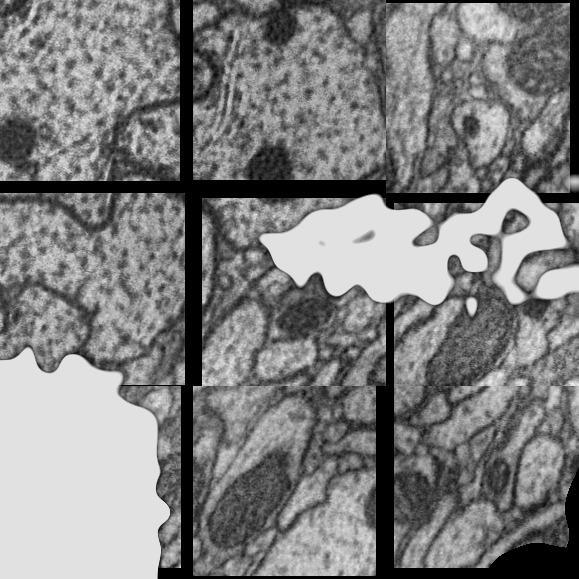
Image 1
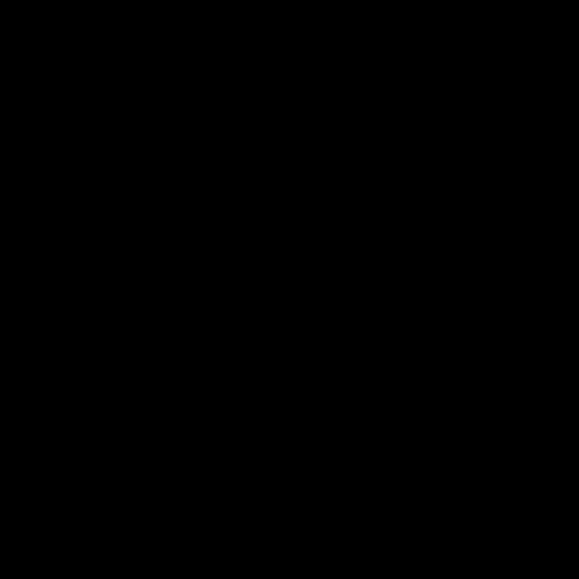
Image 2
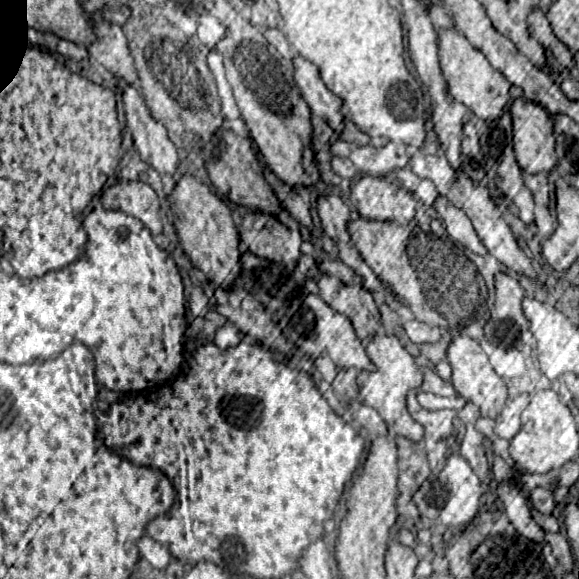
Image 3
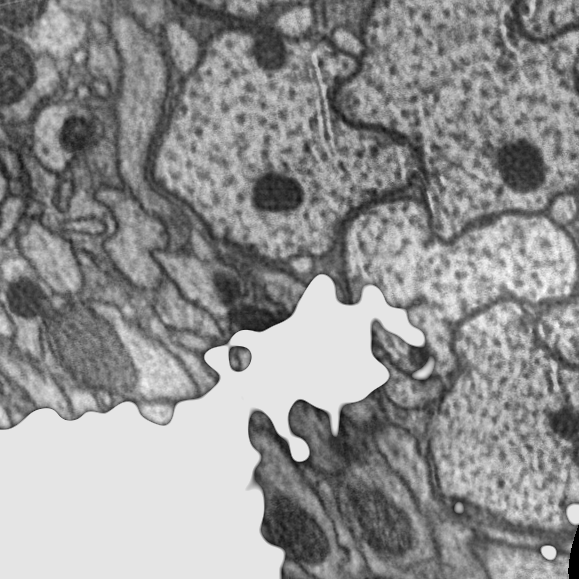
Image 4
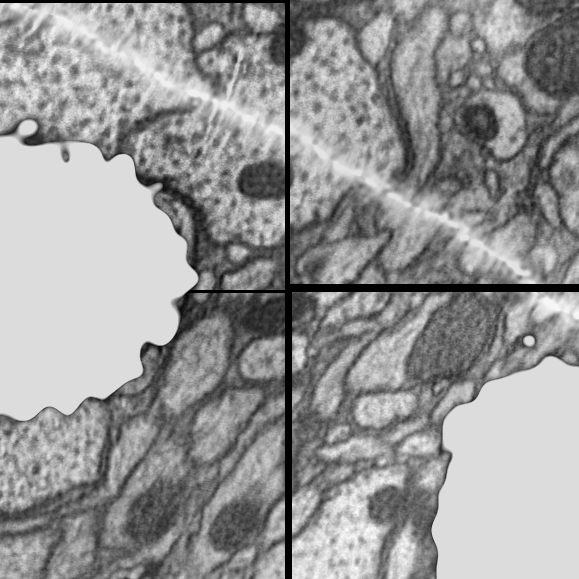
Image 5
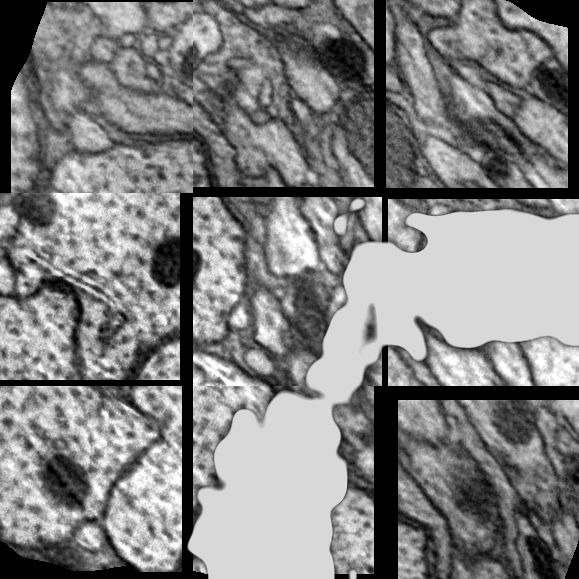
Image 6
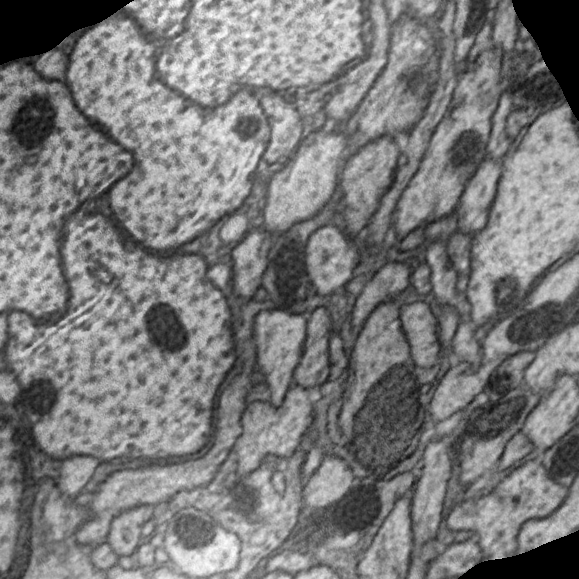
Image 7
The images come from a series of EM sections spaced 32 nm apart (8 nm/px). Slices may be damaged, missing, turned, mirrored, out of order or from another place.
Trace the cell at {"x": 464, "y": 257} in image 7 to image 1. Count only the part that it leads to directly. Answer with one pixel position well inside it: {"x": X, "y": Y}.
{"x": 348, "y": 462}

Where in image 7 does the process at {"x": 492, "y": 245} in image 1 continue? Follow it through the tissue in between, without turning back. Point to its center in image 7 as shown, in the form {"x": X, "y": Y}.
{"x": 333, "y": 477}

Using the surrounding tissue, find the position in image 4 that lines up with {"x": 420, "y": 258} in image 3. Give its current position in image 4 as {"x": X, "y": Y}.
{"x": 119, "y": 365}

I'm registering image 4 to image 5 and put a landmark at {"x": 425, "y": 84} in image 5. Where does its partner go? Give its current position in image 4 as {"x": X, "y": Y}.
{"x": 132, "y": 95}

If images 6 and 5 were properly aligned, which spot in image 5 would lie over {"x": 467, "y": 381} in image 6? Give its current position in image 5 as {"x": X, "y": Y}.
{"x": 251, "y": 483}

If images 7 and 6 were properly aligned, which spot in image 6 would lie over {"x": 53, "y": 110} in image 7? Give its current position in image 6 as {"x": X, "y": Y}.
{"x": 86, "y": 489}

